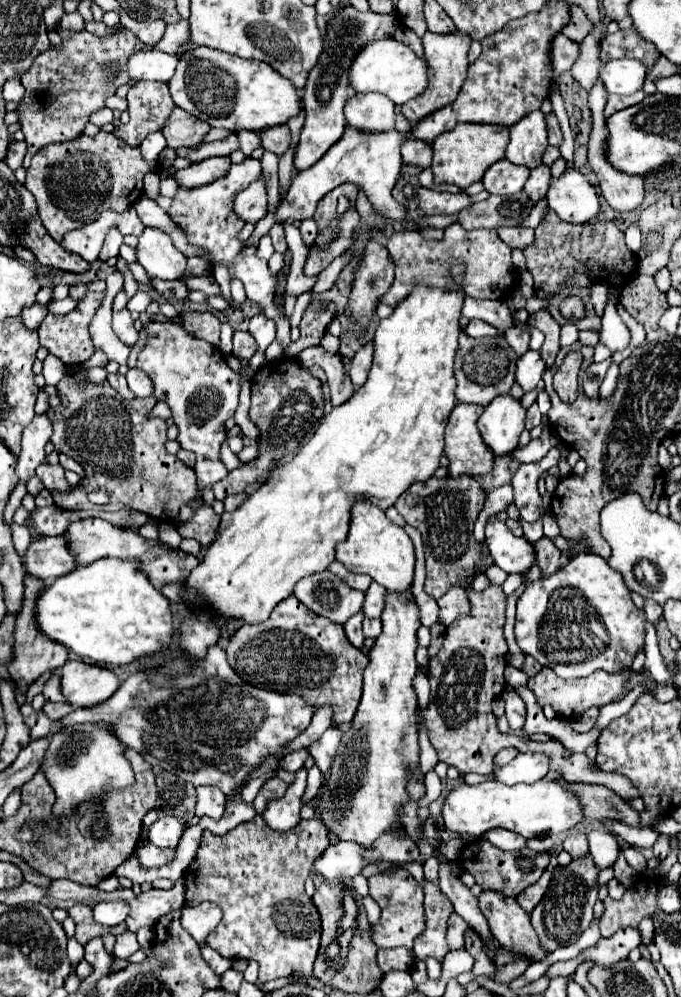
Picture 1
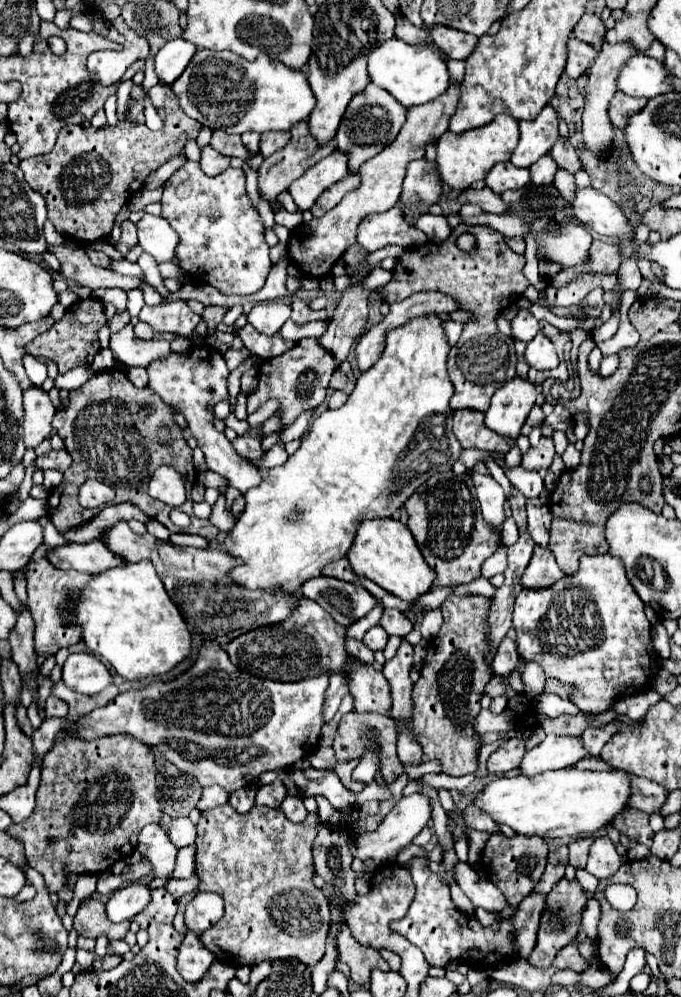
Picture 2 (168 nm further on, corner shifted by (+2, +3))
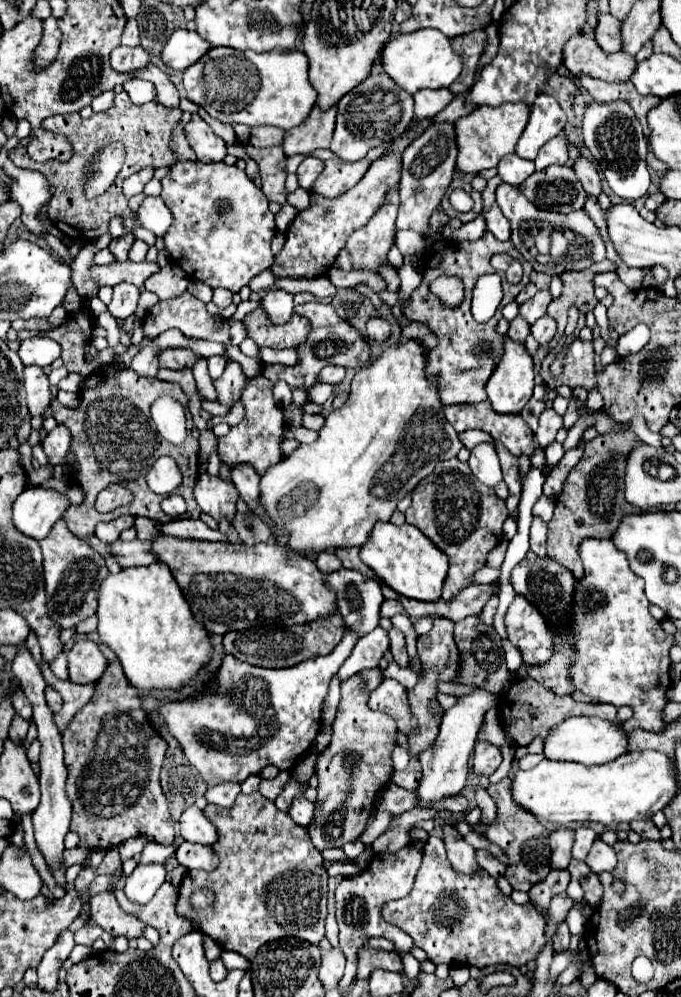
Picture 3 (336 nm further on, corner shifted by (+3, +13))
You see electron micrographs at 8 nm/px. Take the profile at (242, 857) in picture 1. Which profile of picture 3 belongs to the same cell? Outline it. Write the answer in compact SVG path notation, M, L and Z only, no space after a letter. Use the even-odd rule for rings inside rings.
M259 792L249 796L239 794L231 808L207 804L203 812L211 824L217 826L217 842L211 844L211 850L219 856L219 866L211 872L186 872L179 886L177 914L193 924L199 924L201 932L211 936L223 950L239 952L247 960L253 960L263 944L281 938L299 938L319 946L319 942L325 938L327 870L323 866L321 852L309 840L307 828L295 824L287 812L277 810L277 806ZM195 888L211 888L215 892L217 898L211 910L191 910L189 896Z

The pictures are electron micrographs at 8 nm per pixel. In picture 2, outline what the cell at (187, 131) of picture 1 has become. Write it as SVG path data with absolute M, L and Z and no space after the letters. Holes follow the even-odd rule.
M172 92L170 136L166 134L166 128L152 132L144 124L132 124L128 118L118 120L116 126L104 126L100 130L70 124L58 134L50 154L22 160L20 170L24 172L28 186L46 198L48 220L54 224L56 232L74 242L90 244L110 236L114 216L130 198L132 186L144 186L150 172L170 158L182 156L186 140L196 138L198 132L200 124L180 112L180 104Z

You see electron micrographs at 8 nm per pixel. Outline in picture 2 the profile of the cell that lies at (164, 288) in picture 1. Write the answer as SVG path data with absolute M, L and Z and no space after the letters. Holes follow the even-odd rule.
M110 260L110 268L112 268L114 272L124 274L124 276L144 278L144 274L142 274L140 266L138 266L138 264L132 264L132 262L128 262L128 260Z

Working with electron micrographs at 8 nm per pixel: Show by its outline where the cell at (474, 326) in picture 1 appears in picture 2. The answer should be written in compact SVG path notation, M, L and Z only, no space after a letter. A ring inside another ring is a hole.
M444 320L444 330L446 330L446 338L450 348L454 348L454 344L458 342L458 336L462 334L464 324L462 322L452 322L452 320Z

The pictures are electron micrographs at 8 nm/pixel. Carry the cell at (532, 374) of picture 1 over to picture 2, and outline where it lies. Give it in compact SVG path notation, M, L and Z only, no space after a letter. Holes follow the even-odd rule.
M538 332L538 336L528 342L526 360L536 370L550 370L550 368L556 368L560 364L556 350L554 350L554 344L542 332Z

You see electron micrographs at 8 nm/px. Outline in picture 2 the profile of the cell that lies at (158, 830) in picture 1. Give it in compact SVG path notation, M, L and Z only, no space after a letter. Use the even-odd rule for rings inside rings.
M178 818L170 824L170 842L176 848L184 848L194 844L196 840L196 826L190 822L190 818Z

